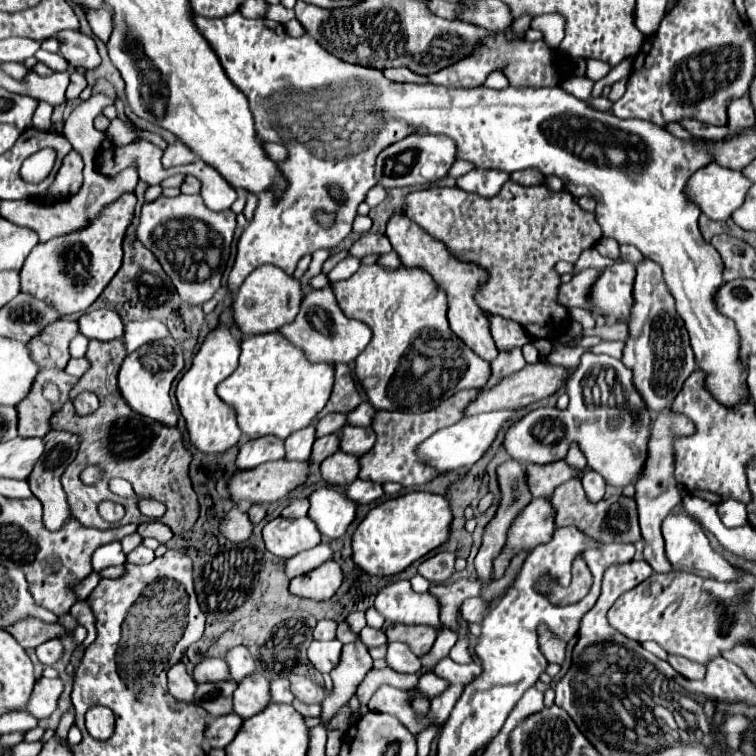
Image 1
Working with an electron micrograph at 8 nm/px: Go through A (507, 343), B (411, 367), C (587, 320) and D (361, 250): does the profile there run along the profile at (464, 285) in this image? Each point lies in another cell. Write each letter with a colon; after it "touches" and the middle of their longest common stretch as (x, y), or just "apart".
A: touches (491, 334)
B: touches (447, 310)
C: apart
D: touches (388, 240)

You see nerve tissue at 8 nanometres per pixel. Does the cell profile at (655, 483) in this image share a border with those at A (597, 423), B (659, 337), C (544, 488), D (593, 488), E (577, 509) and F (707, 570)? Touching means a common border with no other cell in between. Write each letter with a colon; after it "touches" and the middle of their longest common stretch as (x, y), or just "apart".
A: touches (647, 450)
B: touches (660, 411)
C: apart
D: apart
E: touches (637, 518)
F: touches (663, 542)

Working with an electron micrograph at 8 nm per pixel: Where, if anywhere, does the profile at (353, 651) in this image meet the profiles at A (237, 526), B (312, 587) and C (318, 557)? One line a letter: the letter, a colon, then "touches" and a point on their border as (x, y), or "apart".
A: apart
B: apart
C: apart

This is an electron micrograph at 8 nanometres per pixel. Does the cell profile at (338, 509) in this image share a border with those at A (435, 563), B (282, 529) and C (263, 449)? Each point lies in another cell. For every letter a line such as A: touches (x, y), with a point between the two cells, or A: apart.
A: apart
B: touches (316, 526)
C: apart

